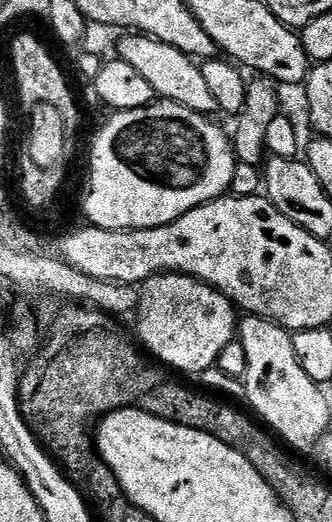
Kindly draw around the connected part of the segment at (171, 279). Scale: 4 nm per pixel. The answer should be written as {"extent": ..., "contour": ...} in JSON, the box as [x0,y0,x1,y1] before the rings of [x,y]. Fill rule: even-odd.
{"extent":[139,273,238,377],"contour":[[[165,273],[147,279],[139,288],[139,315],[139,342],[165,368],[189,371],[192,377],[213,370],[222,349],[233,343],[238,335],[237,308],[221,291],[215,291],[191,275]]]}

